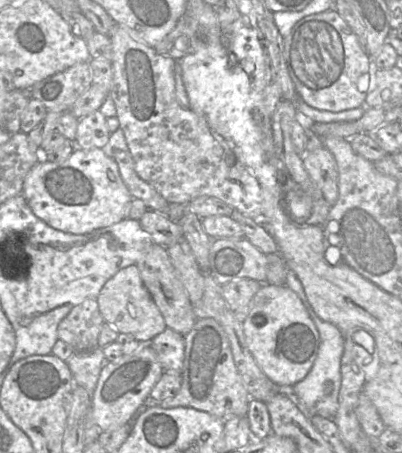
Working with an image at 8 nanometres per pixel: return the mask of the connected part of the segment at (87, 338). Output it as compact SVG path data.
M87 299L73 307L59 323L58 338L69 344L75 352L90 351L97 348L99 334L104 323L96 299Z

